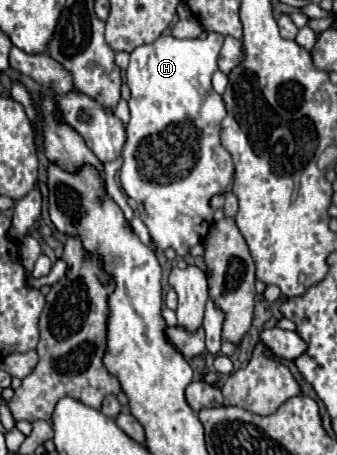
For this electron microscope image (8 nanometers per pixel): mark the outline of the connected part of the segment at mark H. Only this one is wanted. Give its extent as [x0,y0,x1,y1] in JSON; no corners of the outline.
[120,32,234,256]

